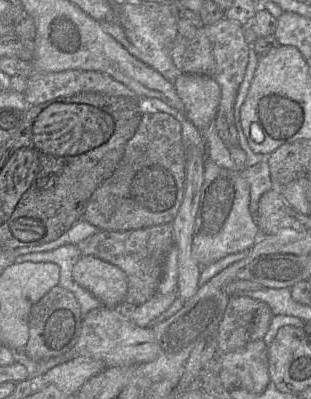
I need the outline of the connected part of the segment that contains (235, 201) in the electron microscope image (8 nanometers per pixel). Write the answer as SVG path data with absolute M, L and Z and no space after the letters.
M206 158L192 241L192 255L199 266L206 267L228 255L252 248L260 238L260 230L250 212L249 204L250 186L241 175L241 170L219 167Z

